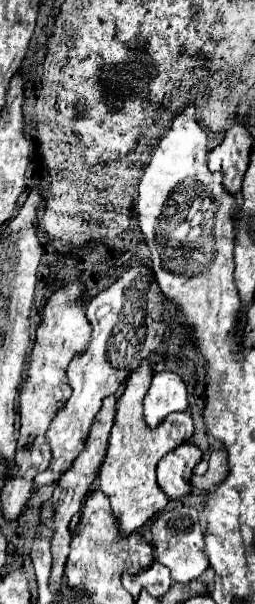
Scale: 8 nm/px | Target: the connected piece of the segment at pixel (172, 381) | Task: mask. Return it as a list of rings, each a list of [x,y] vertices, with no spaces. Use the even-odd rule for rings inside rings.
[[[161,371],[153,375],[151,387],[143,399],[143,419],[147,427],[155,429],[163,419],[173,411],[187,411],[189,397],[187,397],[185,381],[171,371]]]

